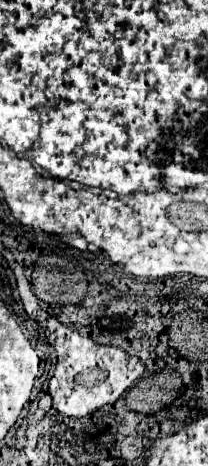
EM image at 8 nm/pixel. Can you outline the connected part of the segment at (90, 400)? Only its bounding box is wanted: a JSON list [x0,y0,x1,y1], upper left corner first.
[48,318,145,418]

